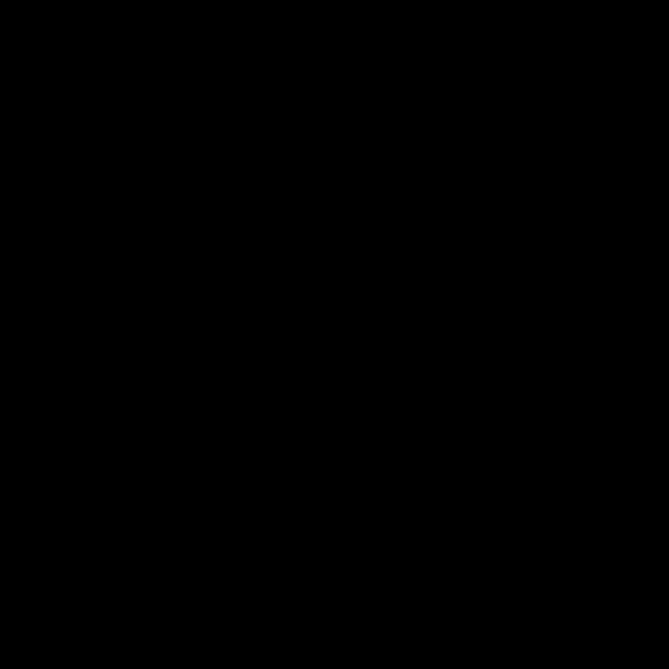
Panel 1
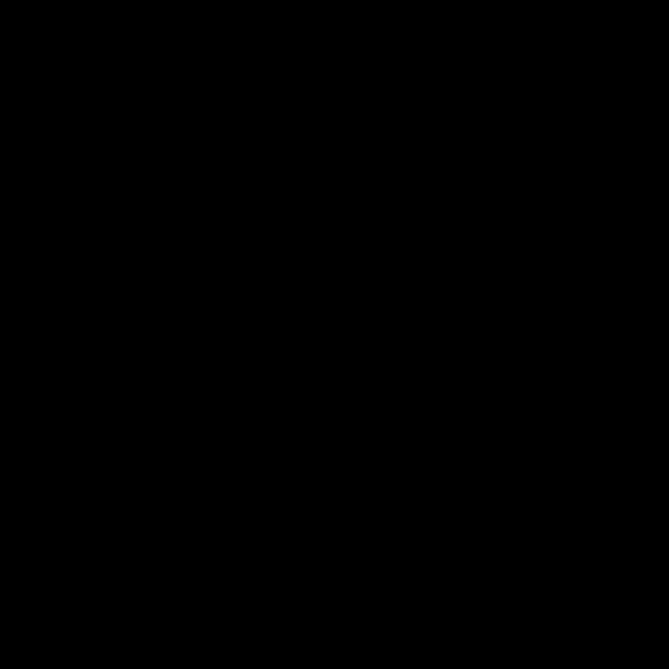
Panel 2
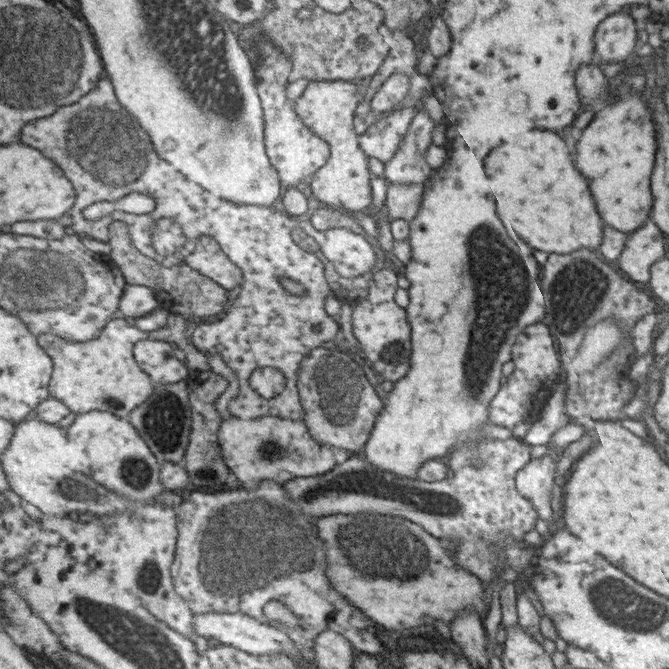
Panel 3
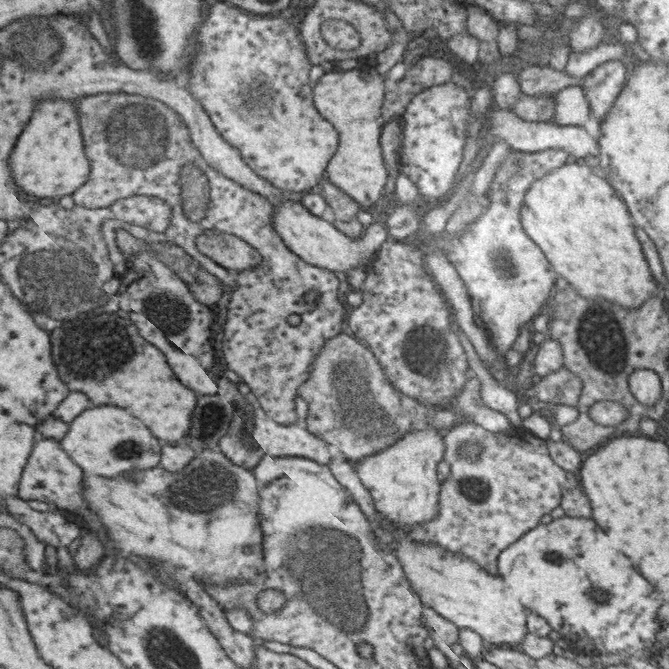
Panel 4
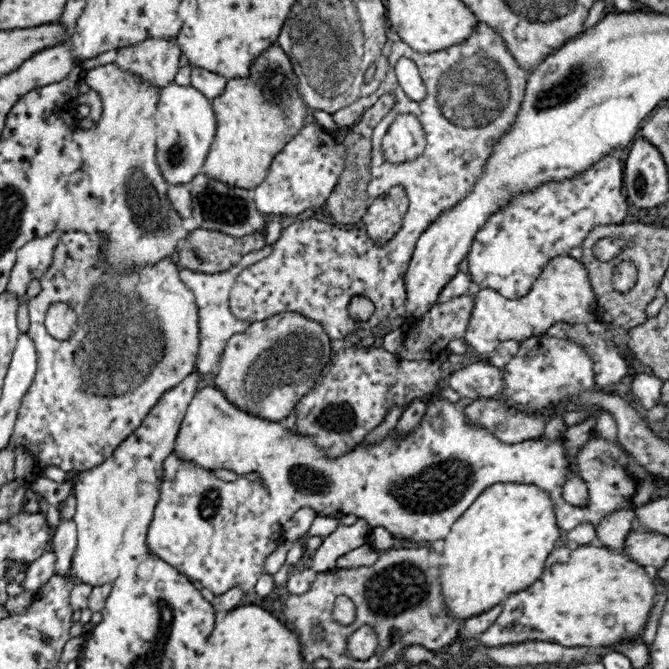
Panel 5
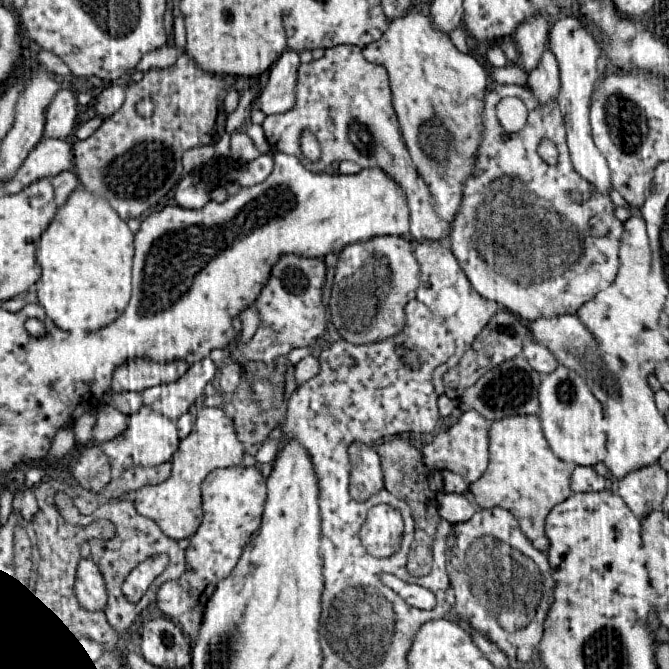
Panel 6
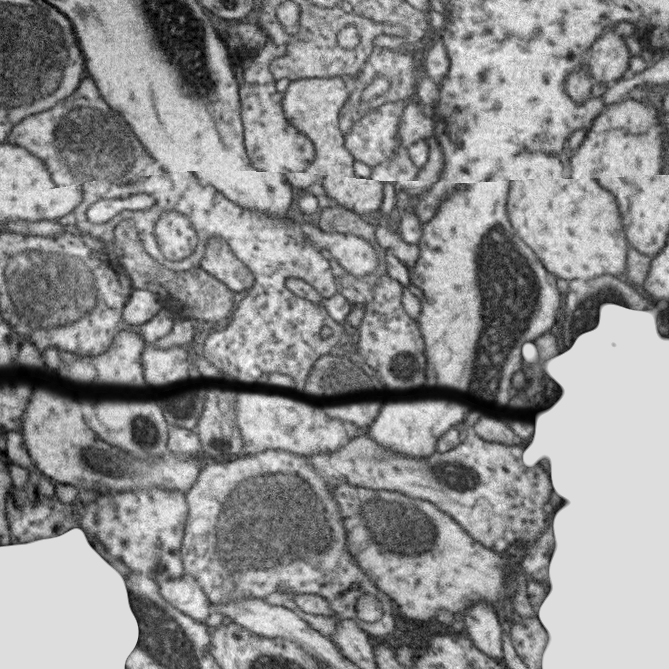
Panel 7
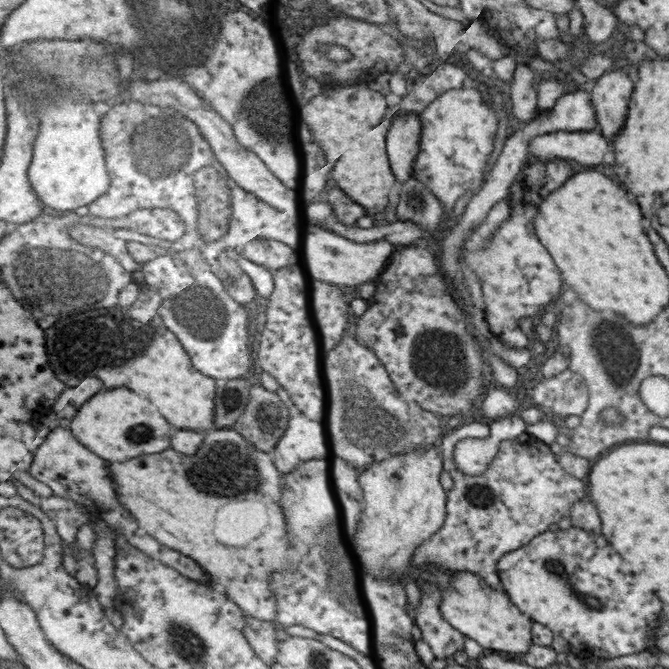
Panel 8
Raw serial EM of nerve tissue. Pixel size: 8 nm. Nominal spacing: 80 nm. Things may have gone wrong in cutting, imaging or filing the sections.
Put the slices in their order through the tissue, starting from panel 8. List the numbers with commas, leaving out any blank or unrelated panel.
8, 4, 5, 6, 7, 3

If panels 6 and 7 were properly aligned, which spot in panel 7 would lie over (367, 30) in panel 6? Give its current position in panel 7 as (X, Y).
(535, 563)

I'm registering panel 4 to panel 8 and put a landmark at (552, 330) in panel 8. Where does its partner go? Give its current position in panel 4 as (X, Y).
(546, 326)

